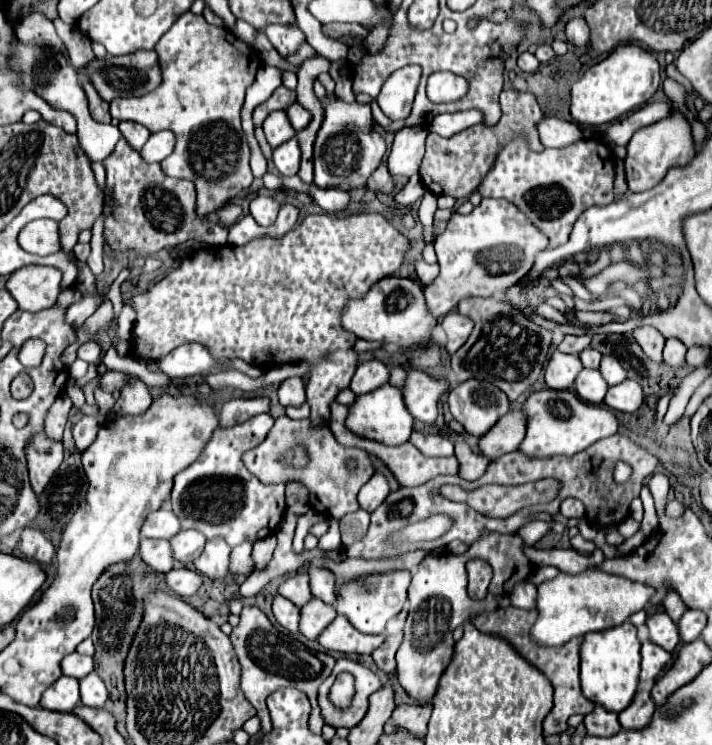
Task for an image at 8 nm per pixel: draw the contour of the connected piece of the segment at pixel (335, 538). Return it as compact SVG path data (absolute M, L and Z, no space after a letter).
M329 516L326 518L329 523L329 529L326 534L319 538L318 548L332 551L341 546L341 533L339 529L339 520Z

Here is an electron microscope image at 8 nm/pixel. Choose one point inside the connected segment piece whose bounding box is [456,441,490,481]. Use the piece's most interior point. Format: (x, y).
(472, 465)

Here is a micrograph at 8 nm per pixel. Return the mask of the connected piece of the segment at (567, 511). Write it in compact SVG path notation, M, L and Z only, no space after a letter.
M564 499L560 513L566 519L580 519L580 517L584 517L584 505L578 499Z

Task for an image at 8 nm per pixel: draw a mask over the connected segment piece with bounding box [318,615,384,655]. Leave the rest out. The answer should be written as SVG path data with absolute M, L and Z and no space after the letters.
M338 615L326 631L318 637L318 643L324 649L340 651L340 653L356 653L356 655L370 655L378 643L384 641L384 635L364 635L358 629L354 629L346 617Z

